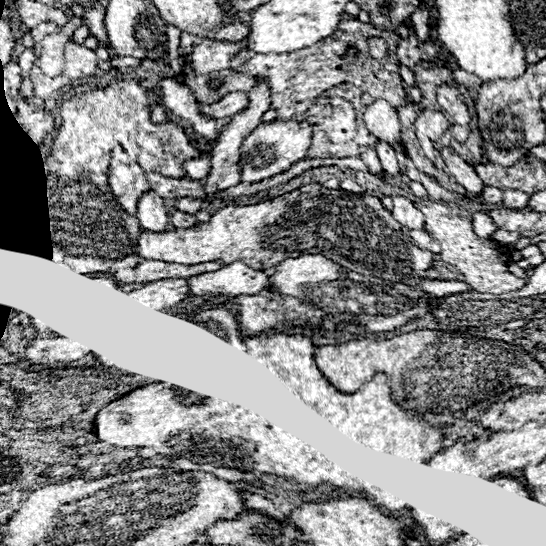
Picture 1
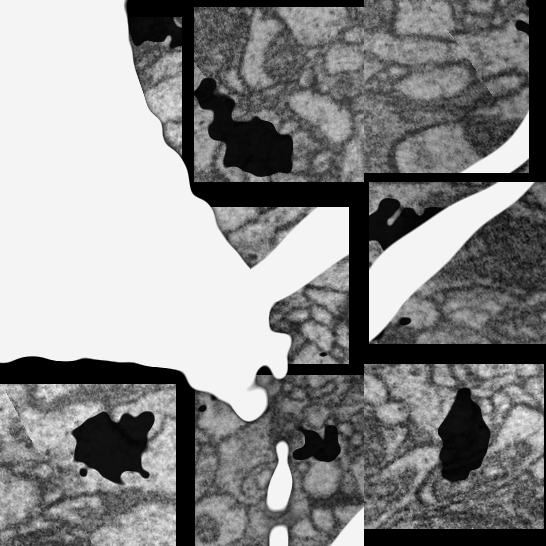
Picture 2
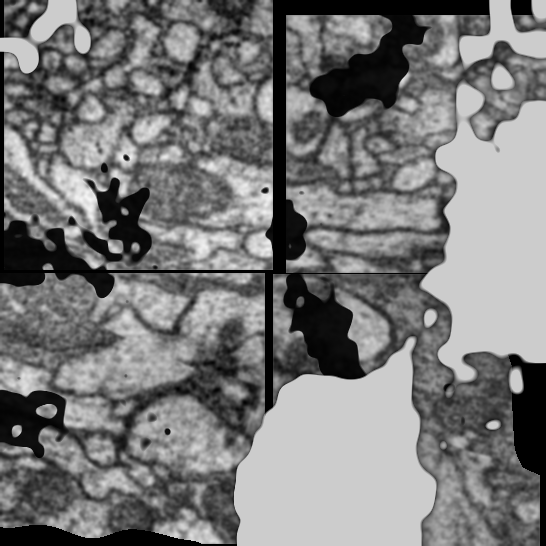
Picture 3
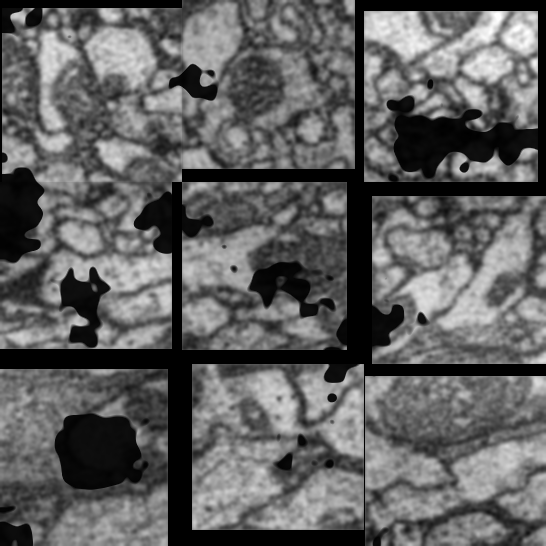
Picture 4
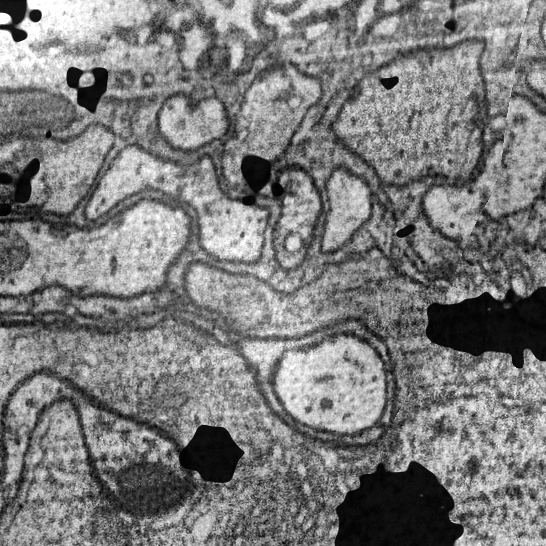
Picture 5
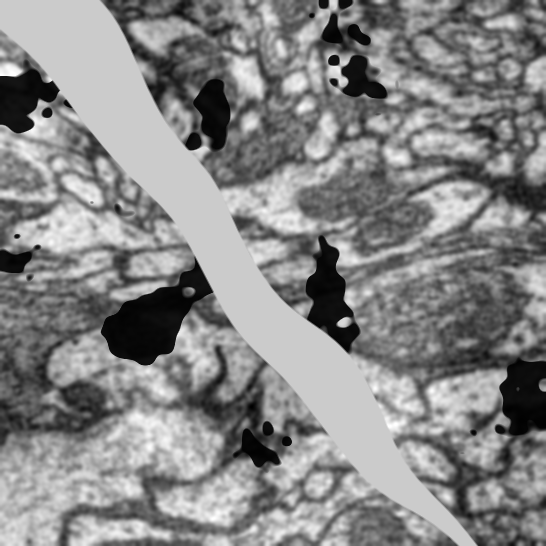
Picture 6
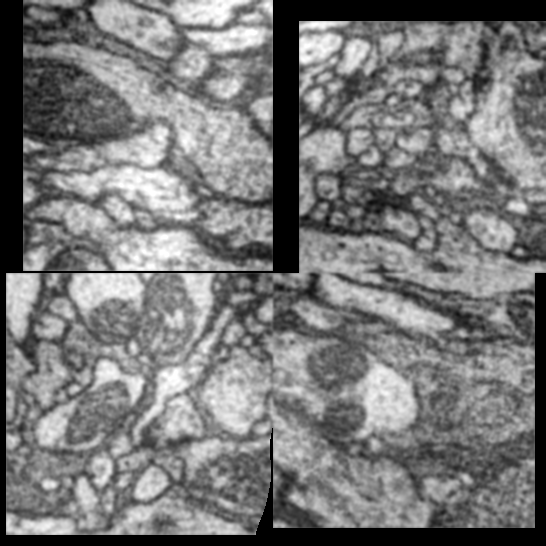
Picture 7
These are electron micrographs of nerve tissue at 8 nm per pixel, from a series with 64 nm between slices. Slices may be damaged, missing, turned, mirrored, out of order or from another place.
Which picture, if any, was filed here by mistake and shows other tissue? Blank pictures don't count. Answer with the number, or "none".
5

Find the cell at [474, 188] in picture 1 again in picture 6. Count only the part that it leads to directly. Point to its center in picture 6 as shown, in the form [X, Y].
[428, 49]

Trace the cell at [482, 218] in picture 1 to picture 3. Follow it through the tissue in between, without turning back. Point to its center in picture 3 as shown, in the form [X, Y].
[91, 109]

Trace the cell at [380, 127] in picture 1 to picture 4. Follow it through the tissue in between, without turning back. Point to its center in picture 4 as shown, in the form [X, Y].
[309, 129]

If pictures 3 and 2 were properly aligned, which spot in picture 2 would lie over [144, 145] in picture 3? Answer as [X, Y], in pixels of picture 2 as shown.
[371, 400]

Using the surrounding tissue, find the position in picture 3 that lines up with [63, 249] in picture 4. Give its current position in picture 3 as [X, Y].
[436, 180]

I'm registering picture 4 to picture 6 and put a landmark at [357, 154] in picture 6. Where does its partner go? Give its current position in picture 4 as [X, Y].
[325, 225]

